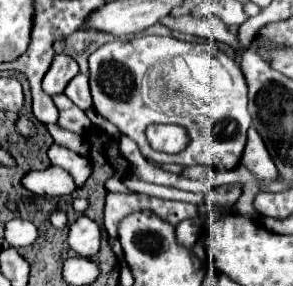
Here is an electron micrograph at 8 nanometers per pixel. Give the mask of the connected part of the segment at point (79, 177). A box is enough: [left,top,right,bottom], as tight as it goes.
[49,143,92,187]

